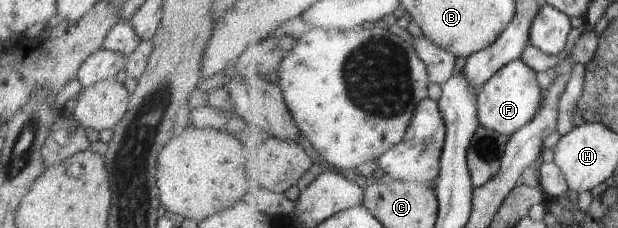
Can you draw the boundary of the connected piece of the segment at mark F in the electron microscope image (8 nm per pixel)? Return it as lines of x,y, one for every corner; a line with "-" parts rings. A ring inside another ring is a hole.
517,60
499,72
479,93
479,119
481,125
512,138
525,129
537,116
544,103
544,89
538,83
538,73

